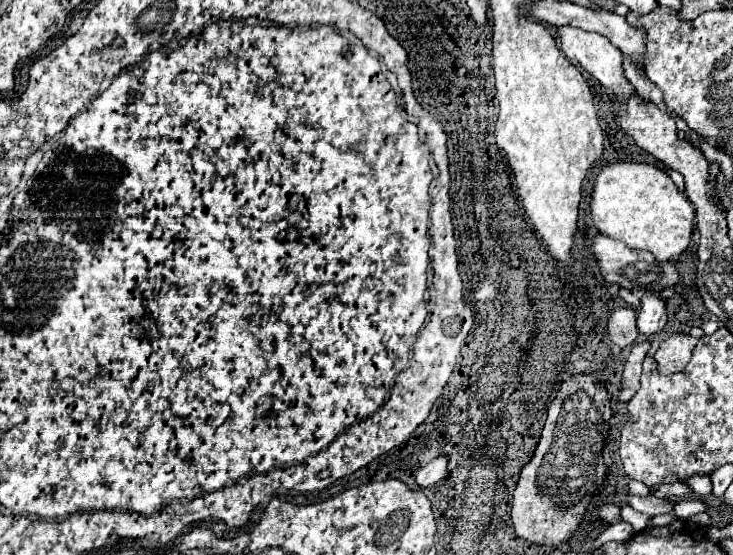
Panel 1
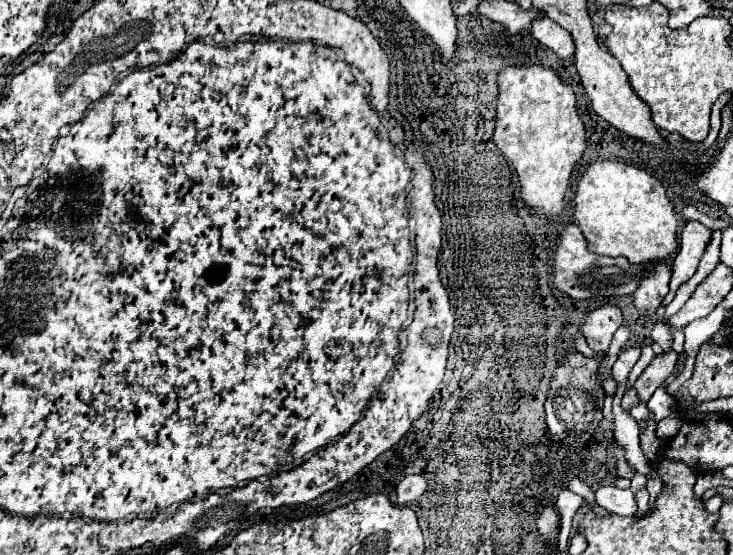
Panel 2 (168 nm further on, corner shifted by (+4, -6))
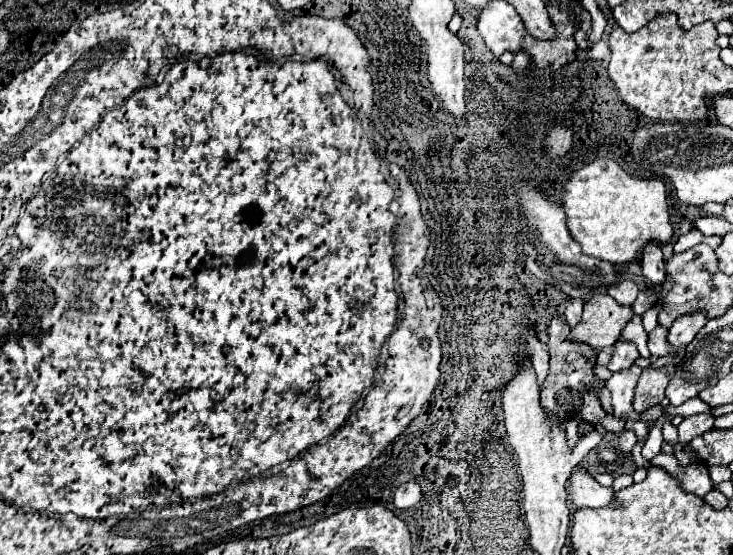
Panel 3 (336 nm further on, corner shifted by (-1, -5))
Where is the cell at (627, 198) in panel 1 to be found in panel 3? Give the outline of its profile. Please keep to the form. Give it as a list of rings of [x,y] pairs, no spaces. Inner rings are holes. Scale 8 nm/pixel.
[[[601,158],[577,170],[565,184],[565,216],[573,238],[587,256],[611,264],[627,264],[649,242],[665,244],[673,236],[665,184],[631,178],[615,160]]]

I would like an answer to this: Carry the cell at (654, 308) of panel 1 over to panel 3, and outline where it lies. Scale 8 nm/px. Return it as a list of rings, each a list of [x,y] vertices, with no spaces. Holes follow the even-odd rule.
[[[649,242],[641,254],[643,276],[651,284],[661,284],[665,280],[665,260],[661,254],[661,246],[657,242]]]

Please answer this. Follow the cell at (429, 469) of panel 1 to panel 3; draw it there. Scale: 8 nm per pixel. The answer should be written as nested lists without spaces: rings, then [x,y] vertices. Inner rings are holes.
[[[405,482],[397,488],[393,496],[393,506],[399,510],[407,510],[421,500],[421,488],[417,482]]]

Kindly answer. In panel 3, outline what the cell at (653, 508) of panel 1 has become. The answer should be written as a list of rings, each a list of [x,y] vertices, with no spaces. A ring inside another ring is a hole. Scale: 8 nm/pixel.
[[[579,466],[571,472],[569,484],[567,484],[569,500],[575,506],[589,506],[589,508],[601,508],[613,502],[613,490],[601,486],[589,472]]]

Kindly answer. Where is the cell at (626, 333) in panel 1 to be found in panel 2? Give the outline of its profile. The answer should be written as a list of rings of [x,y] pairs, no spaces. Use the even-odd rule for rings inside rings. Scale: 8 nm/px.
[[[604,305],[604,307],[588,313],[582,331],[584,331],[584,337],[590,345],[590,349],[594,349],[598,353],[606,353],[610,347],[612,335],[616,333],[616,329],[622,323],[624,323],[622,311],[614,305]]]

